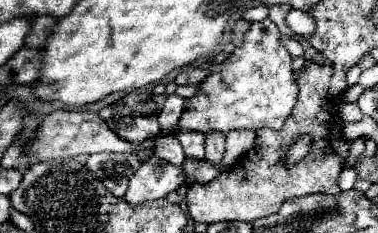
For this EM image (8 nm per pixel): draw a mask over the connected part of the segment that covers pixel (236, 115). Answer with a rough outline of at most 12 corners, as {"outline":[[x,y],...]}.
{"outline":[[270,19],[212,65],[172,133],[282,129],[292,57]]}

